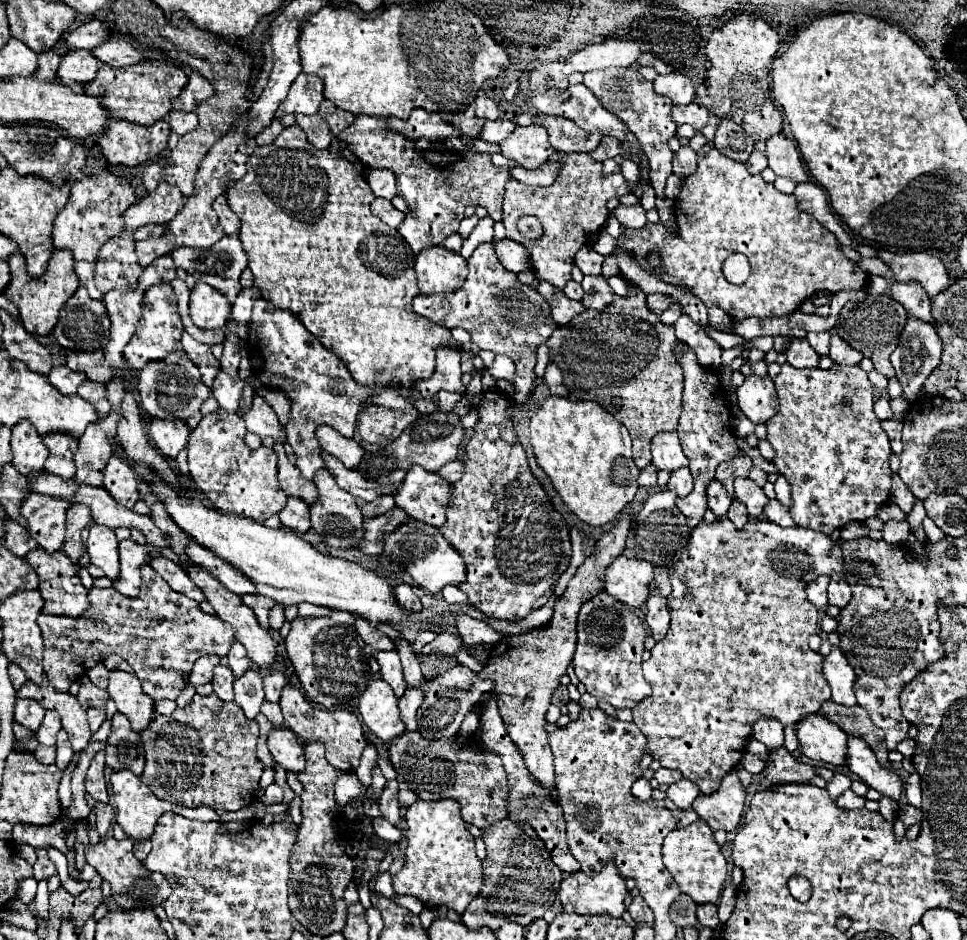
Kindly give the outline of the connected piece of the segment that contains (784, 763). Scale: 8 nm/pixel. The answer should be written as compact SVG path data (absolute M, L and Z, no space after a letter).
M784 747L770 753L770 761L764 767L764 775L772 783L808 783L812 777L816 777L812 765L800 763Z

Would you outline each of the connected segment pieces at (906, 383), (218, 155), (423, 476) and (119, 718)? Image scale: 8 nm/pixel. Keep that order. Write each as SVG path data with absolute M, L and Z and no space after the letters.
M908 317L908 323L906 323L906 327L902 331L902 337L900 337L900 343L894 349L894 353L890 355L890 363L896 371L896 379L902 385L902 397L908 403L918 399L922 383L940 365L940 357L942 357L942 341L936 333L936 327L932 323L924 323L920 319Z
M242 115L240 117L240 123L236 125L234 131L230 131L230 135L222 137L206 155L206 159L200 163L200 169L198 169L198 175L194 179L194 195L188 197L186 205L178 211L178 215L172 219L172 223L168 225L168 235L166 237L158 237L156 241L150 237L150 239L144 239L144 241L138 241L136 243L136 255L138 255L138 261L142 267L150 265L154 261L154 257L160 257L164 253L170 253L174 251L176 247L200 247L200 249L210 249L222 235L224 235L224 229L220 227L218 219L216 219L216 213L212 209L212 203L214 199L220 195L220 193L226 193L228 191L228 185L234 185L238 179L244 177L246 173L246 161L248 161L248 149L252 147L250 141L246 139L244 135L244 127L246 127L246 117Z
M412 467L404 483L400 483L394 499L396 505L402 507L412 519L442 527L446 523L446 507L450 503L450 483L438 473Z
M122 713L112 717L112 729L106 741L106 765L112 771L128 769L136 777L142 775L144 769L144 747L140 735L132 731L128 719Z

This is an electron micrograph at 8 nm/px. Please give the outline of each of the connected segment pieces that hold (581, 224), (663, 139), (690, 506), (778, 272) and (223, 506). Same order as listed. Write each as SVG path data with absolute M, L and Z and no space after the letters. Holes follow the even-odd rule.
M568 153L560 155L560 175L556 177L554 185L550 187L530 187L516 179L506 183L506 195L502 205L502 223L506 227L506 239L512 239L524 245L530 257L530 269L540 281L548 281L550 285L564 289L570 281L570 271L574 265L576 251L586 243L586 235L596 233L604 227L610 211L606 207L608 199L622 197L628 193L628 185L622 173L604 175L602 163L594 161L588 153ZM522 215L534 215L542 221L544 235L536 241L526 239L524 235L516 233L516 221Z
M608 67L602 71L590 71L584 75L584 85L596 95L596 99L618 119L630 127L630 131L636 135L638 143L644 147L644 155L650 165L650 185L654 191L660 191L660 187L666 185L666 179L672 173L672 151L668 149L668 139L676 135L676 123L670 119L672 101L664 95L658 95L650 81L646 81L638 71L634 69L620 69L620 67Z
M678 343L676 345L676 355L678 355L678 361L684 369L684 395L682 395L682 415L680 415L680 425L678 425L678 437L680 437L682 451L690 461L690 465L688 465L690 473L694 477L692 493L684 499L676 499L676 507L680 507L682 515L686 515L688 527L694 529L704 517L706 487L714 479L716 467L722 461L734 459L734 455L738 455L740 449L738 449L736 439L734 439L732 419L728 415L726 397L724 397L724 391L722 391L720 377L712 369L702 367L696 359L696 353L688 345ZM682 349L686 349L686 351L682 353Z
M710 149L704 159L698 161L698 169L682 179L682 191L674 201L676 231L670 231L662 223L646 223L642 229L626 229L618 239L618 249L628 251L636 257L640 269L652 273L664 283L682 285L690 289L706 307L724 309L734 321L748 317L782 317L794 313L806 299L814 297L818 291L854 291L868 283L868 275L848 261L838 249L838 239L826 227L822 227L812 215L798 209L794 195L784 195L776 191L772 183L764 183L760 175L748 173L744 163L736 163L716 149ZM658 253L664 267L664 275L658 273L650 263L648 255ZM730 253L744 253L750 261L752 273L744 285L732 285L722 275L722 263Z
M216 409L204 415L188 439L188 465L194 483L224 513L236 513L262 523L266 517L280 513L286 495L276 479L276 453L268 447L250 449L244 443L244 423L236 413Z

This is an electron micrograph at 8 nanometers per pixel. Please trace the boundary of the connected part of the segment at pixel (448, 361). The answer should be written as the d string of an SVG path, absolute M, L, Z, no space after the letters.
M442 347L438 349L438 355L436 355L436 371L430 379L426 381L418 381L414 383L414 387L410 389L410 395L414 391L418 391L422 397L432 397L436 395L438 391L454 391L454 393L460 393L464 391L462 387L462 371L460 371L460 353L456 349L450 349L450 347Z

